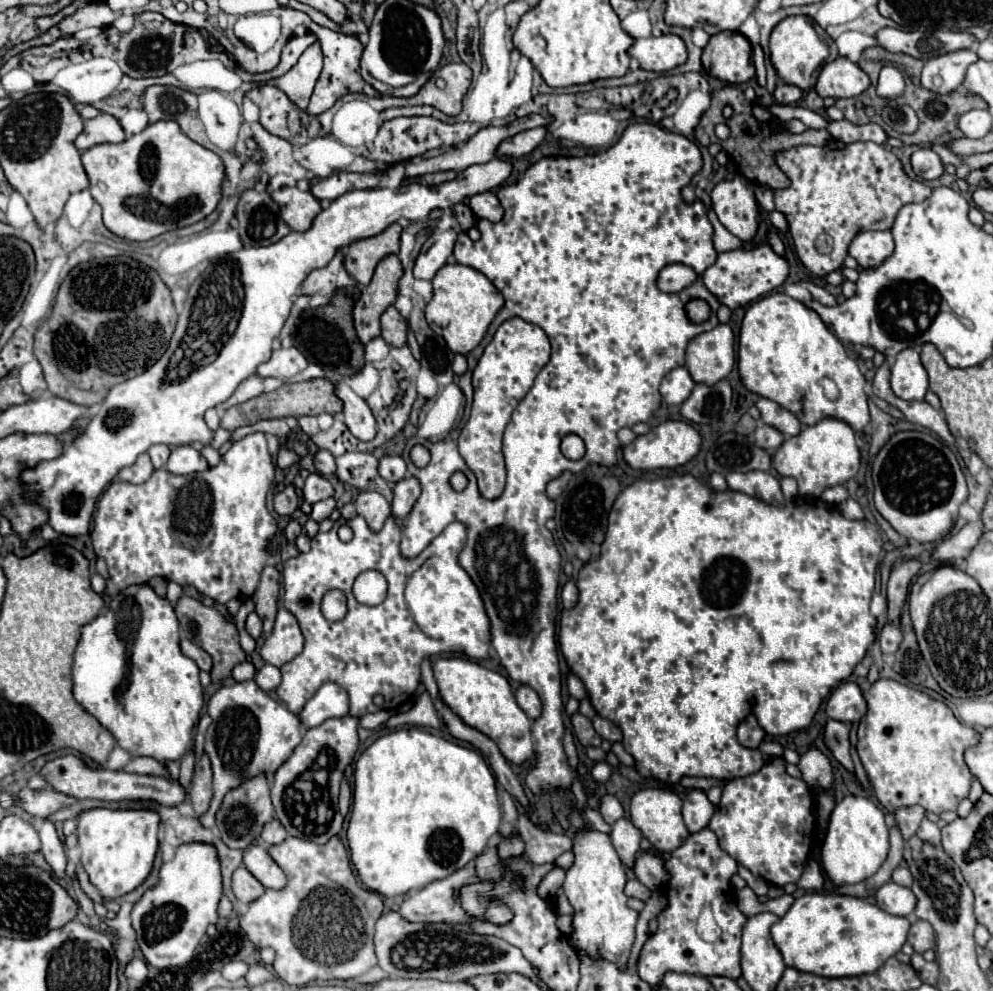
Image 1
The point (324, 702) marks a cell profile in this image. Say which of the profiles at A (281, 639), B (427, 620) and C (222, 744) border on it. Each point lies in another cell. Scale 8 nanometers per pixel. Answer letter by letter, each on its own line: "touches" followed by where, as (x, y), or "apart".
A: apart
B: touches (320, 686)
C: touches (300, 722)

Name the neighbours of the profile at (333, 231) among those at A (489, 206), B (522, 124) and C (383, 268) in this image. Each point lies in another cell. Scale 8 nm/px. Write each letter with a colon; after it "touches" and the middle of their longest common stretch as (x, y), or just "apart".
A: touches (482, 192)
B: touches (476, 164)
C: apart

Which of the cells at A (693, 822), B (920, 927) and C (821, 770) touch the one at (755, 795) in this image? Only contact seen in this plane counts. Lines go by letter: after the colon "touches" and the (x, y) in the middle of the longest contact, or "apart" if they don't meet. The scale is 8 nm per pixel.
A: touches (711, 816)
B: apart
C: touches (807, 784)

